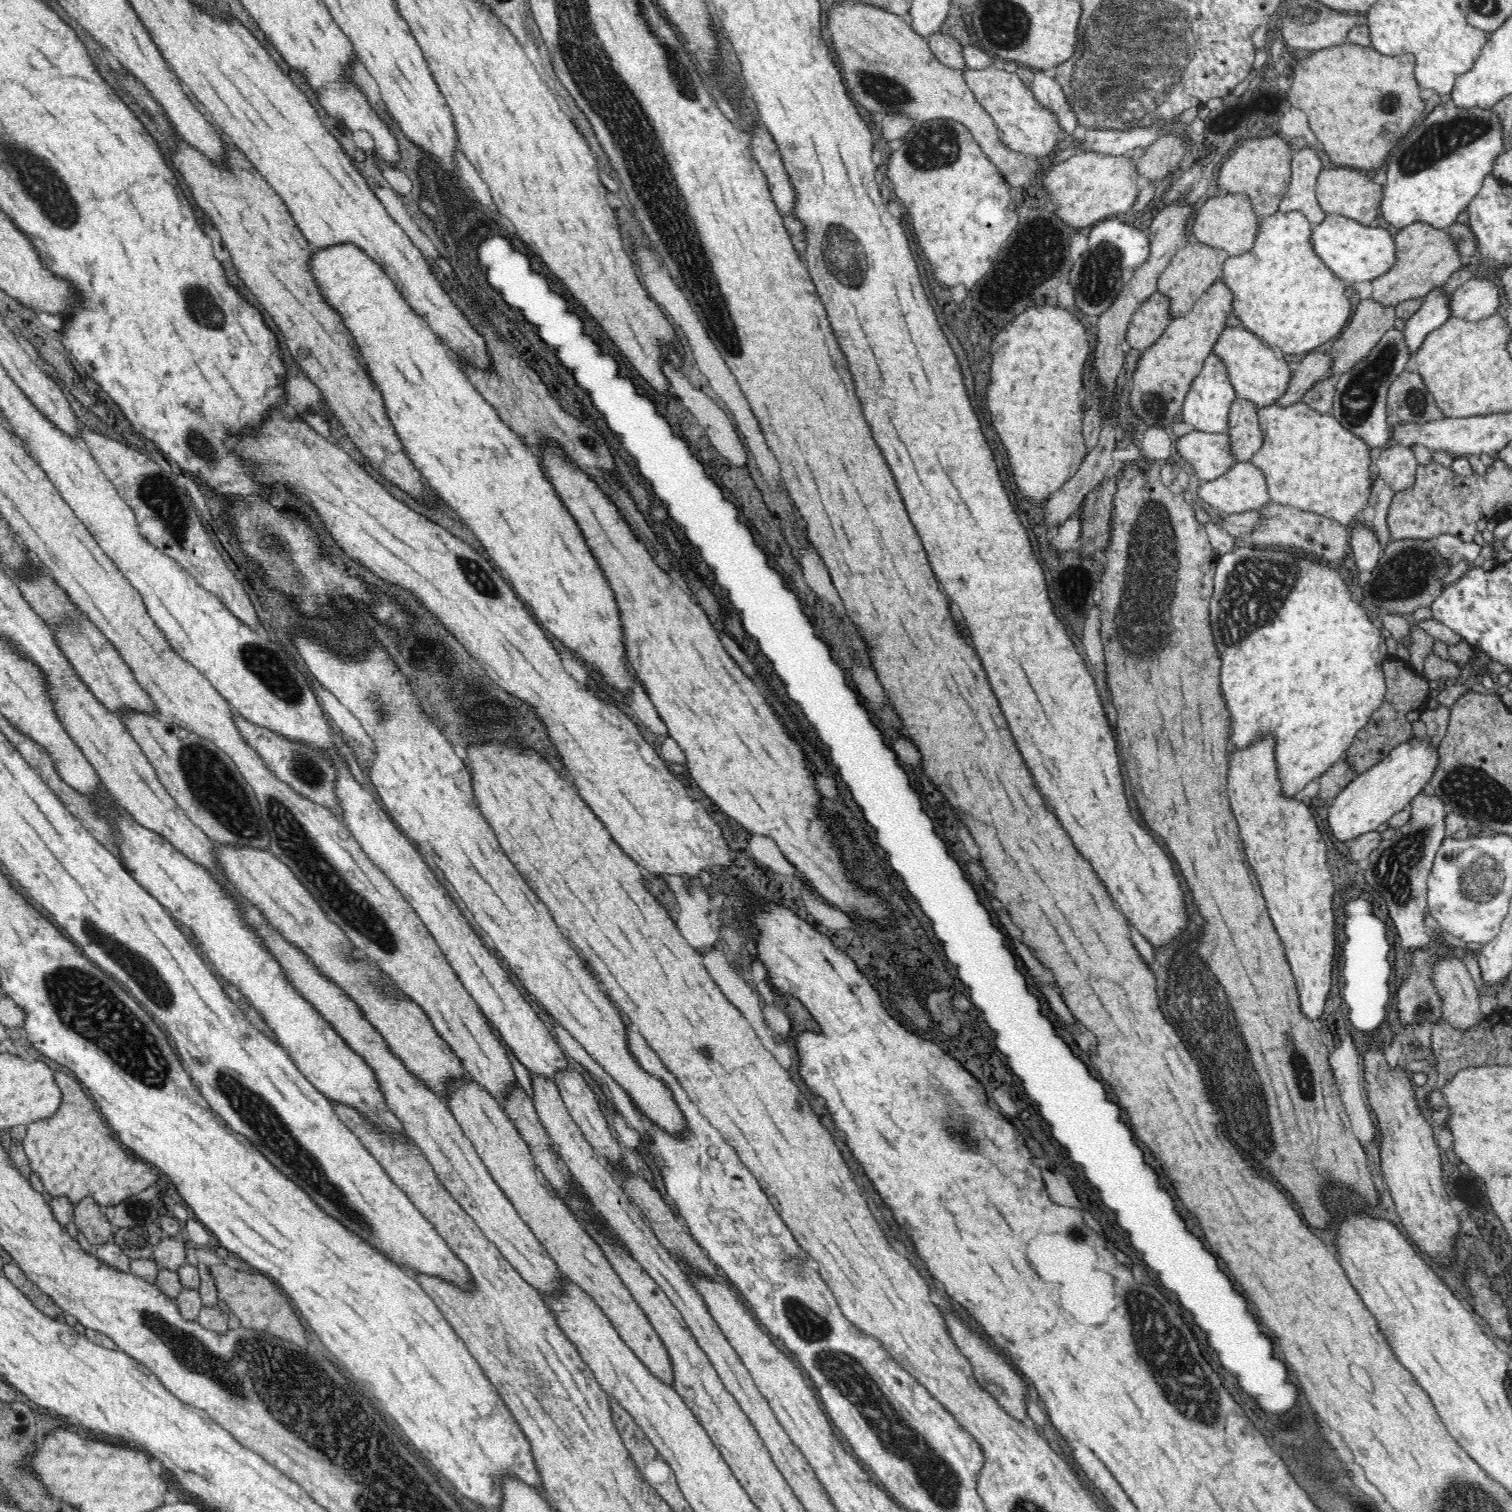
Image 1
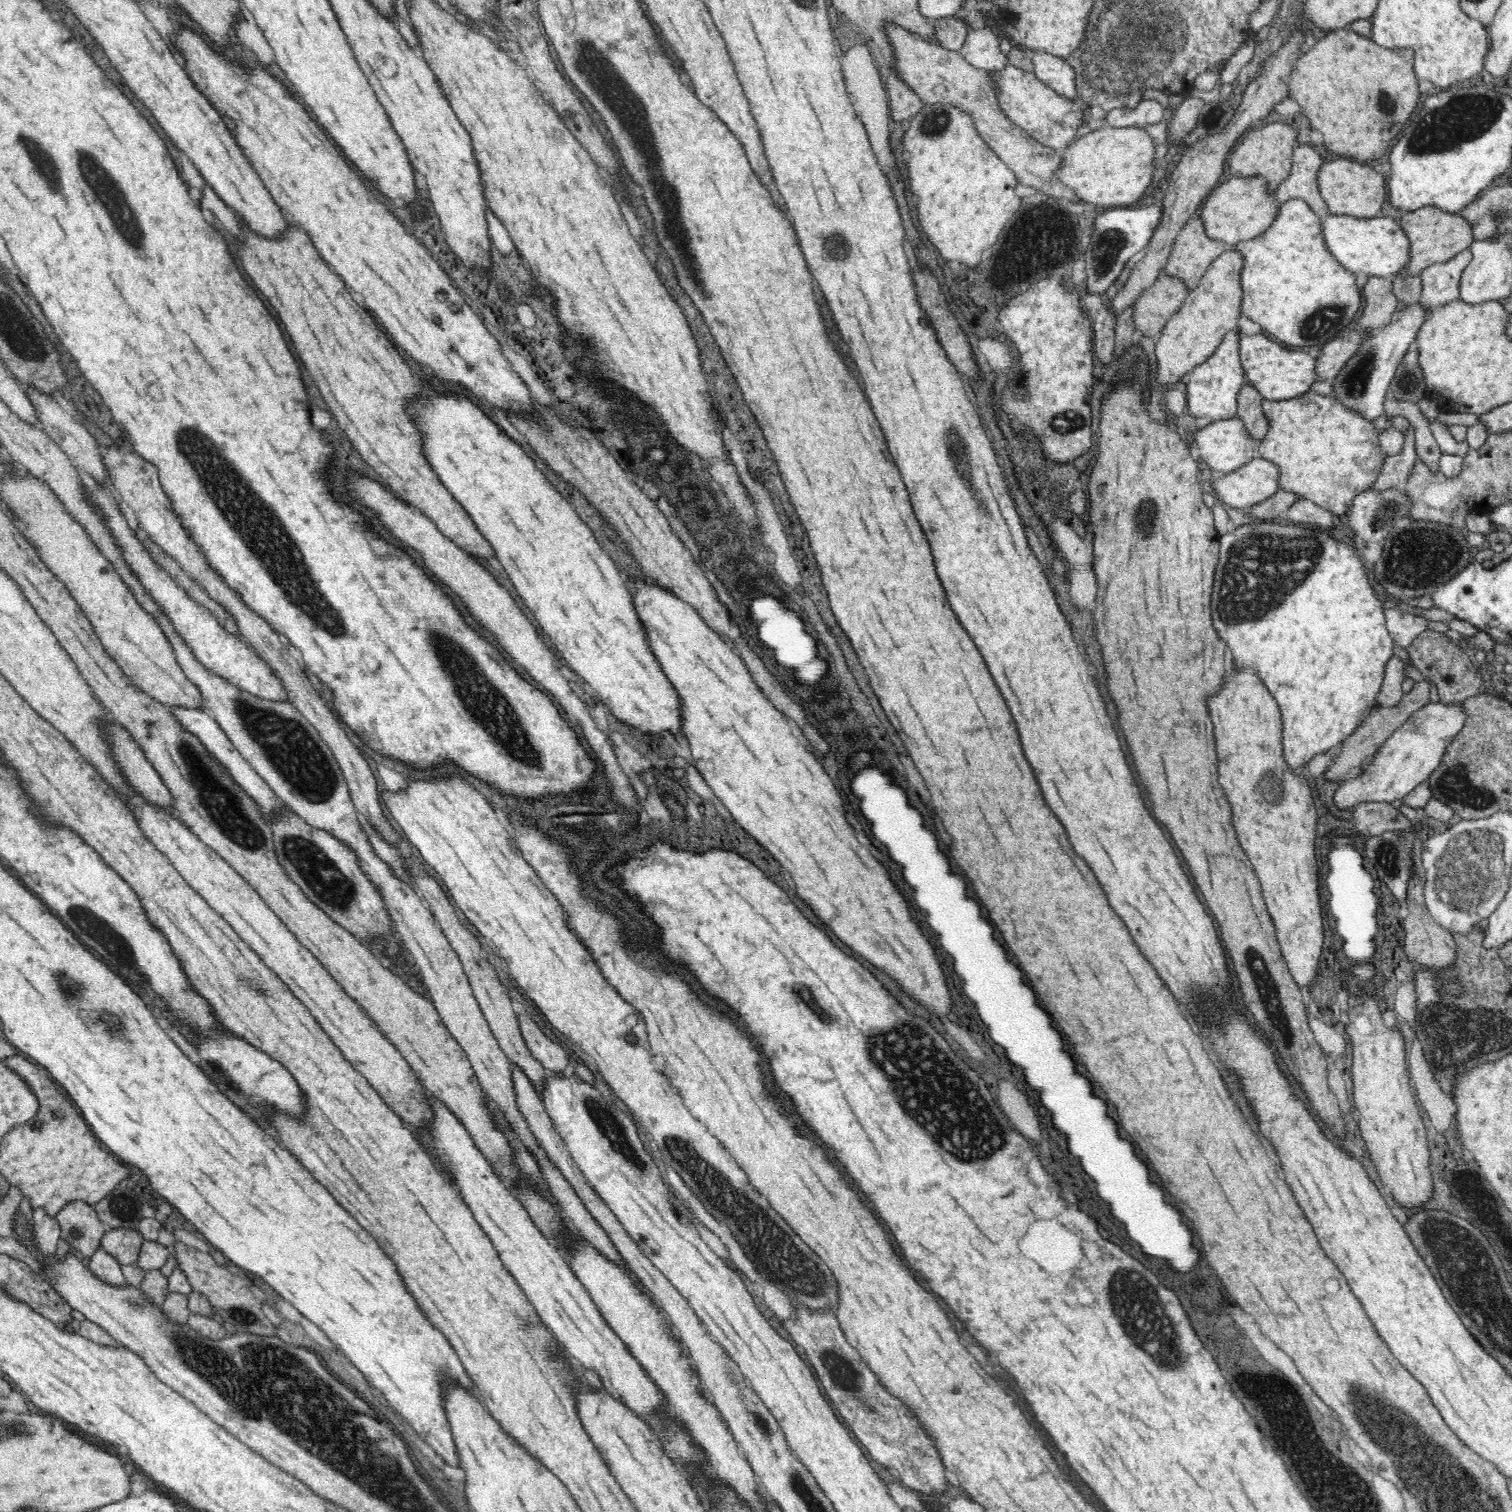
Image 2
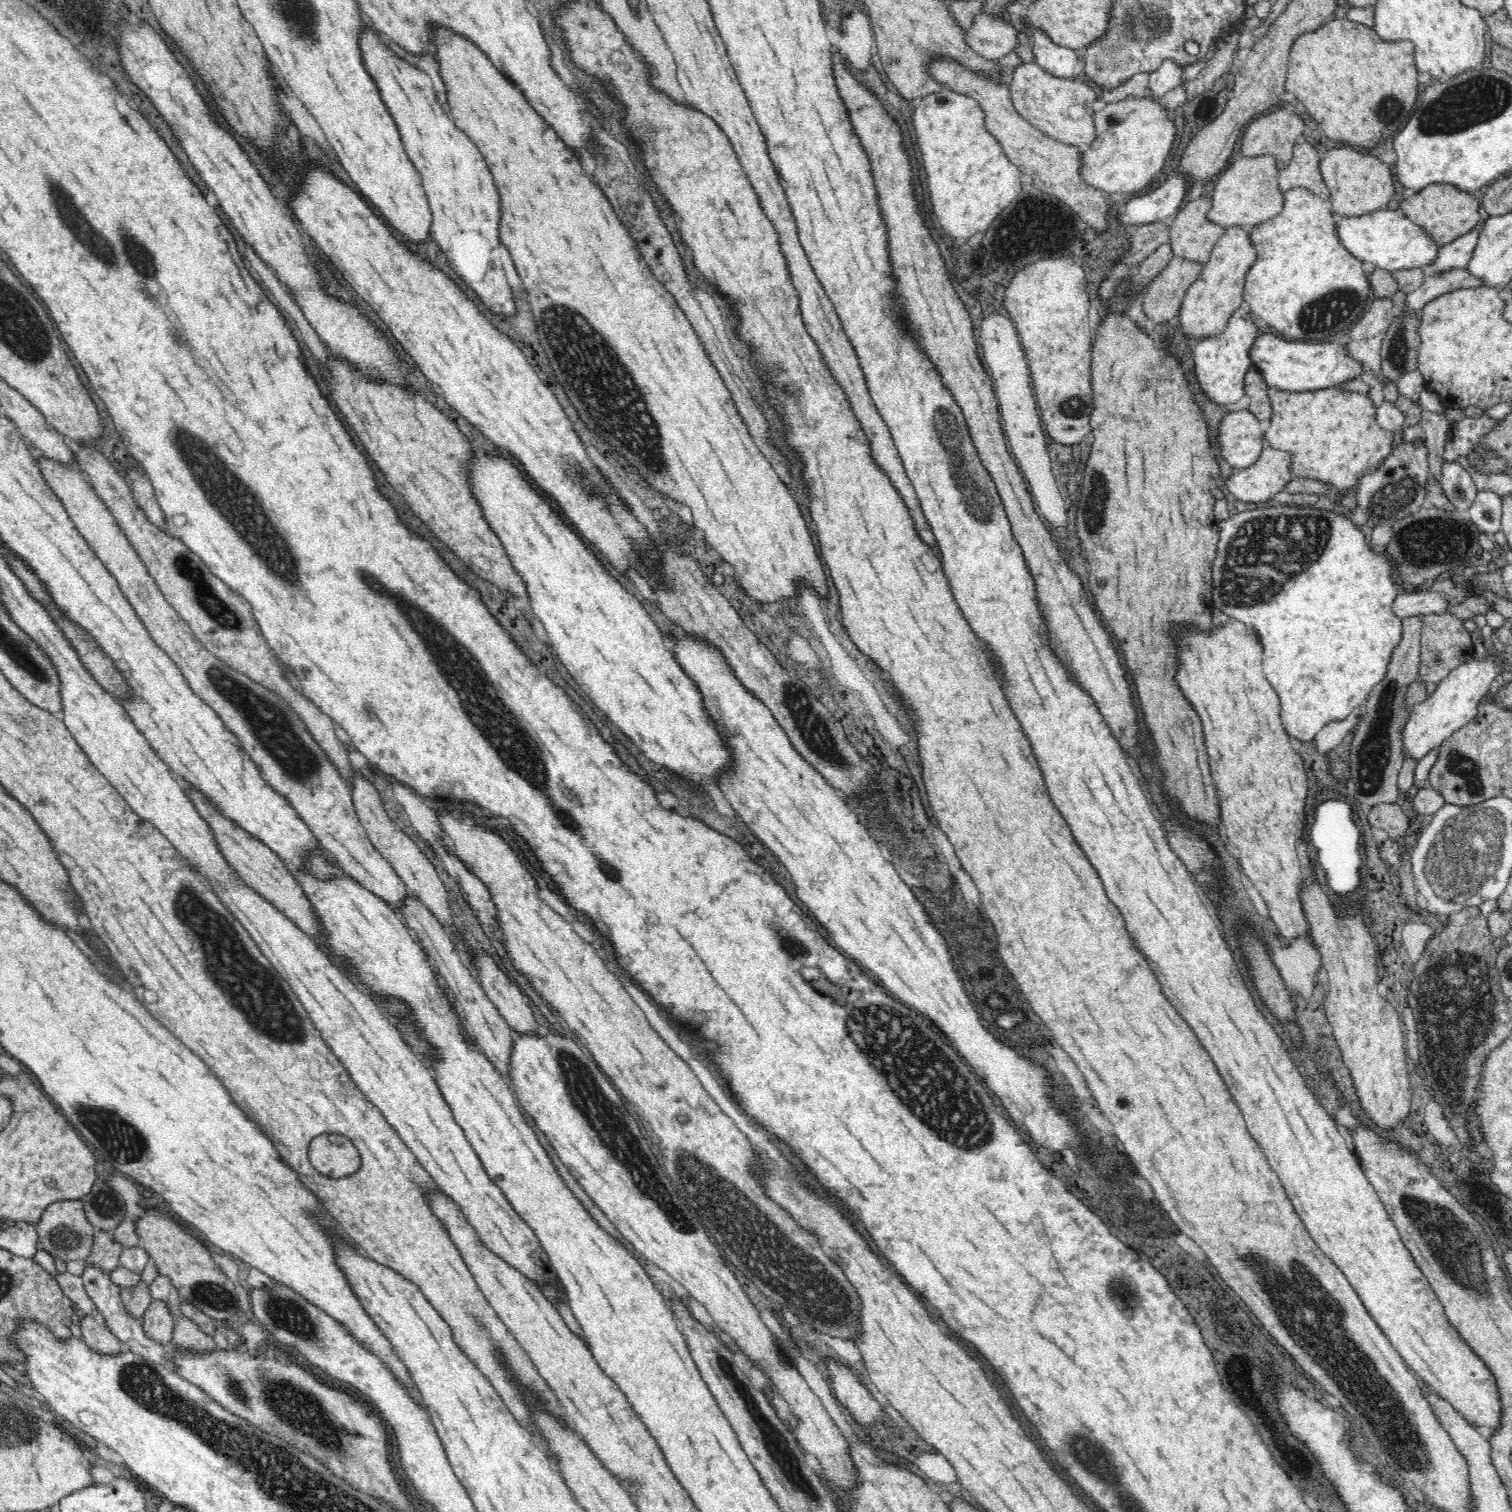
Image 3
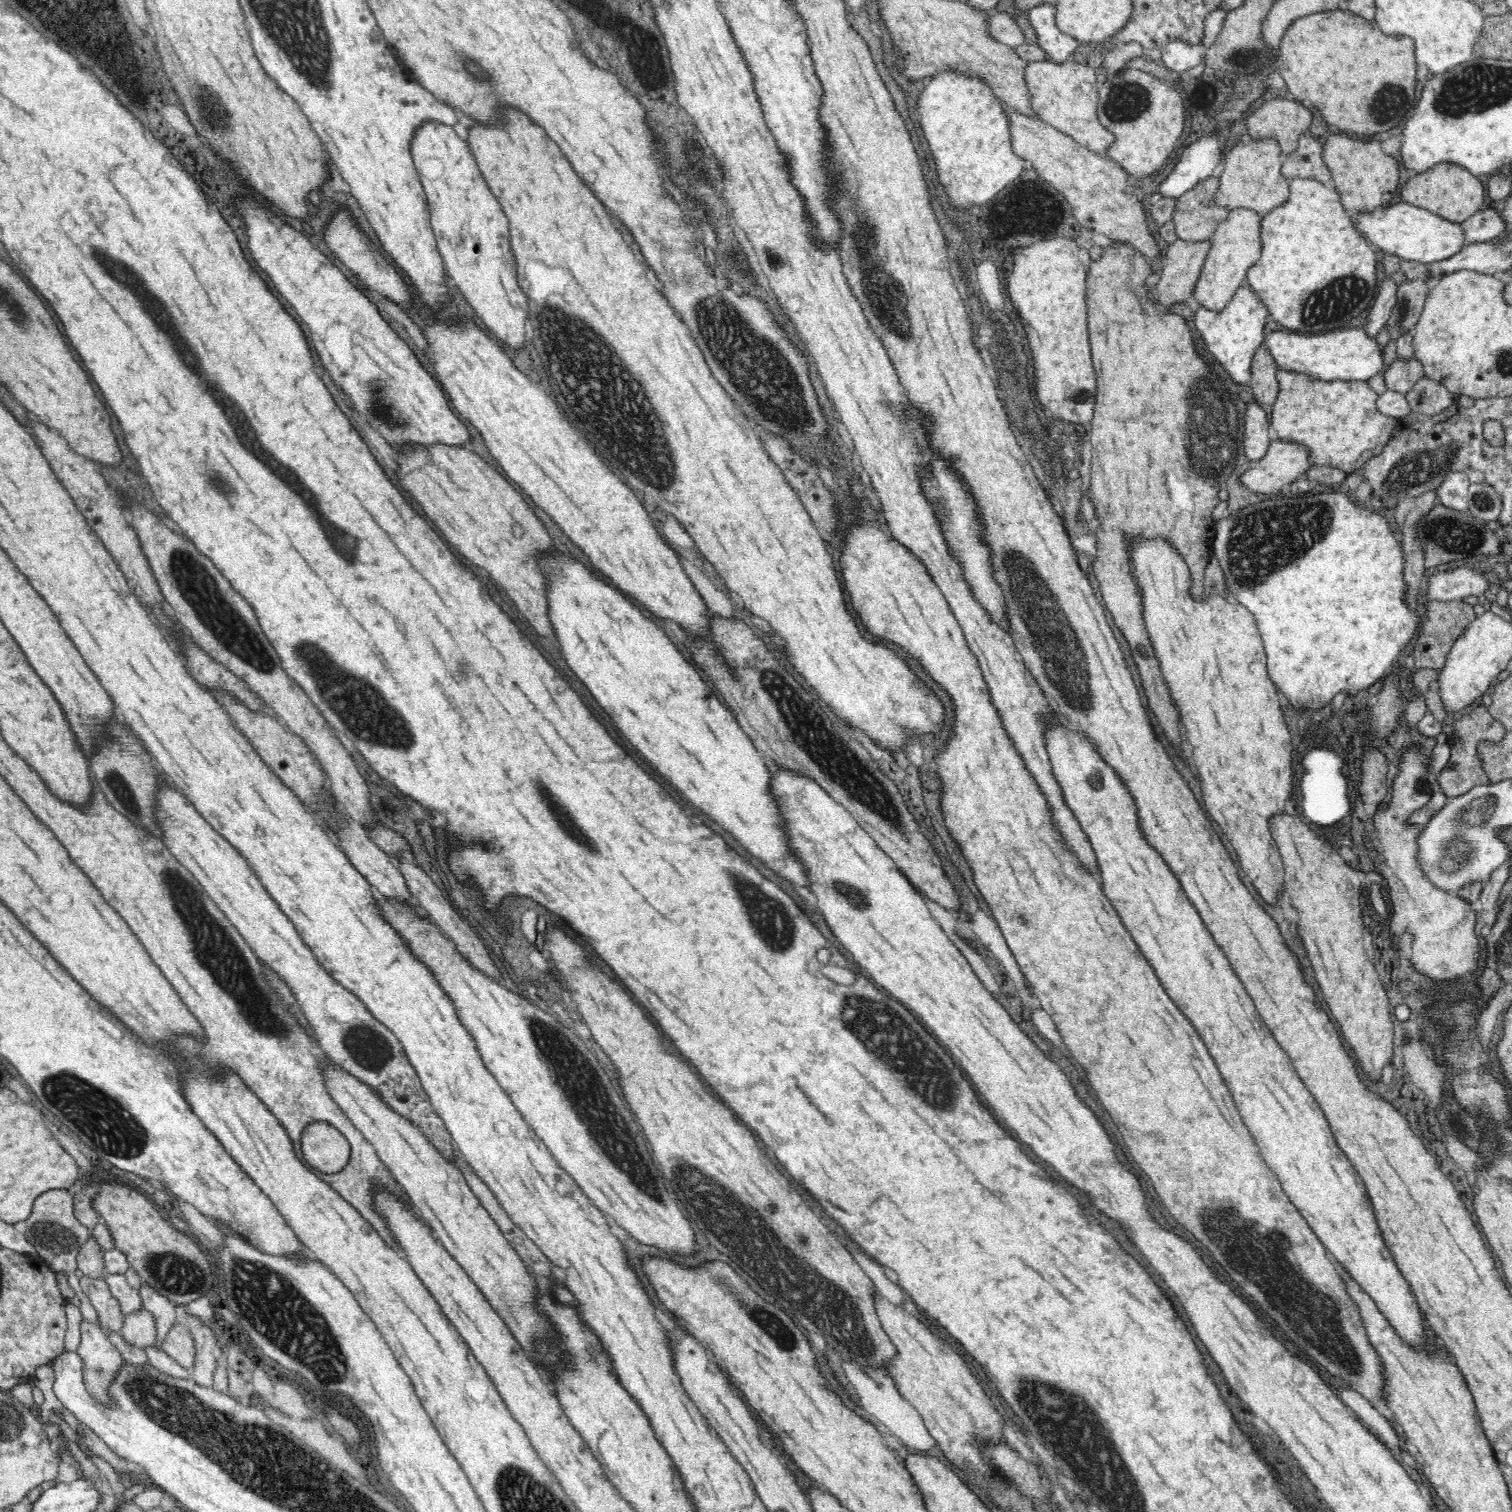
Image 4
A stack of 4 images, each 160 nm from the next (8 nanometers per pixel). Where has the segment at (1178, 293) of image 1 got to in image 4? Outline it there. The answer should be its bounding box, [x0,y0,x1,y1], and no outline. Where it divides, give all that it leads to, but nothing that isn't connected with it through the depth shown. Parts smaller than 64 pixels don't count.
[1173,173,1229,242]

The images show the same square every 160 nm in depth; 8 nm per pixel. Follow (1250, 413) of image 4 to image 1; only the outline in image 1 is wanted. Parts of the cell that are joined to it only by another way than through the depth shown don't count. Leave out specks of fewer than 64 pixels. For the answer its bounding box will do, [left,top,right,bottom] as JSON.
[1176,430,1236,482]

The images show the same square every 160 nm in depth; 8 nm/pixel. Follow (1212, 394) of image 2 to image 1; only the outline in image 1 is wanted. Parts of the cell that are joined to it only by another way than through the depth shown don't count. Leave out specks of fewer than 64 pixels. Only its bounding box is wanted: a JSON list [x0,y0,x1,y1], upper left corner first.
[1181,353,1236,434]

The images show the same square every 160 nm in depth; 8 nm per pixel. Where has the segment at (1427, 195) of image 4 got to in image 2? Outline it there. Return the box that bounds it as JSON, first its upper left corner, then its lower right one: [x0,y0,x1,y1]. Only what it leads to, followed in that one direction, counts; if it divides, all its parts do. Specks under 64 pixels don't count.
[1399,206,1473,276]

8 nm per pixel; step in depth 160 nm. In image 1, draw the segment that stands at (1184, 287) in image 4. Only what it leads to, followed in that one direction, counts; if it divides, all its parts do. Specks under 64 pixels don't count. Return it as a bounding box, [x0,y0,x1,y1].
[1126,291,1171,352]

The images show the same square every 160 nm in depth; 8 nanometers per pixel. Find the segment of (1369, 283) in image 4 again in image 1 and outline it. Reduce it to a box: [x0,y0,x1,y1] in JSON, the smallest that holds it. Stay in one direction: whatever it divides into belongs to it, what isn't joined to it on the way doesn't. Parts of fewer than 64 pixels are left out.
[1220,210,1352,354]

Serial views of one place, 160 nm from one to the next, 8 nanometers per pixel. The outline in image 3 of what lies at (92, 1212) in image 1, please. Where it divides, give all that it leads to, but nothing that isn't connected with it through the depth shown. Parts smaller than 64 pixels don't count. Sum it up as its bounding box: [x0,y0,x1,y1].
[35,1200,96,1259]

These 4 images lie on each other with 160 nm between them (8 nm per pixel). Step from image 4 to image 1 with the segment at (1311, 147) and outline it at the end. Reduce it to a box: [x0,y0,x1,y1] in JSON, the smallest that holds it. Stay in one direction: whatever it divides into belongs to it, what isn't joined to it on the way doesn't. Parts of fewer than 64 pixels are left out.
[1279,146,1327,226]

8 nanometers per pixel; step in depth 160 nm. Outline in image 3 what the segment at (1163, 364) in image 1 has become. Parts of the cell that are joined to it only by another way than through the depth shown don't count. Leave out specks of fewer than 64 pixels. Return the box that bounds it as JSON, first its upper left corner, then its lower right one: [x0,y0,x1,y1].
[1179,226,1257,341]

